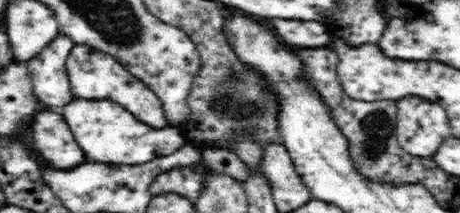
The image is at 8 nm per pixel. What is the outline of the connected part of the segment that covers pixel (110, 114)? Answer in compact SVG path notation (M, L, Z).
M76 98L62 107L62 115L87 161L101 164L138 165L159 157L172 155L185 145L180 128L166 126L156 129L146 125L123 105L109 98Z

